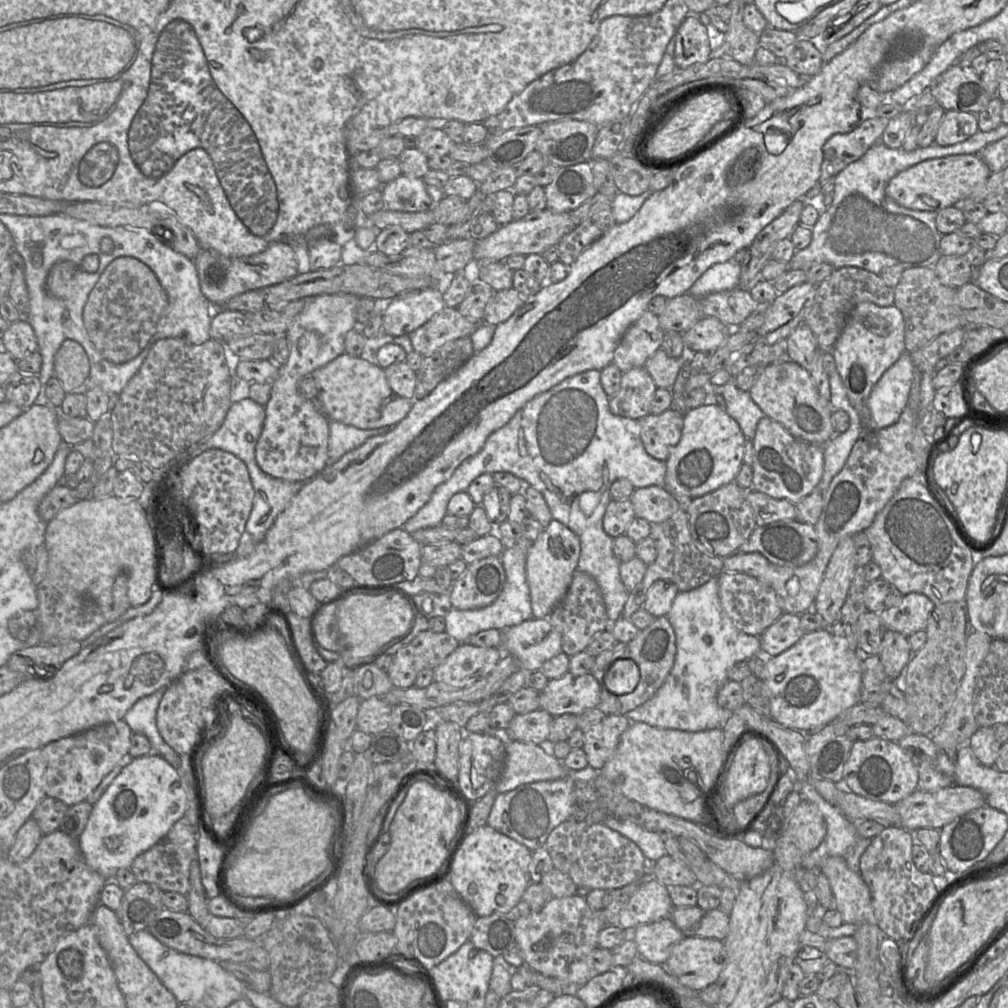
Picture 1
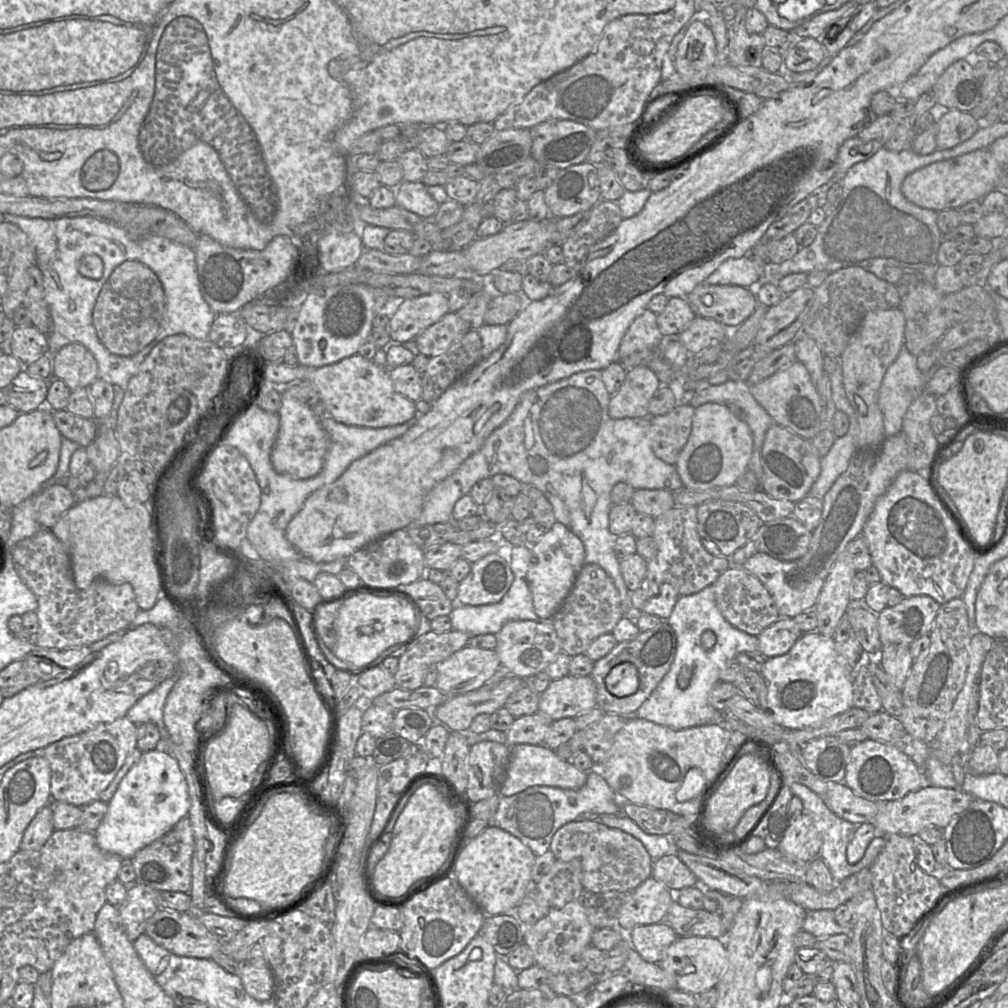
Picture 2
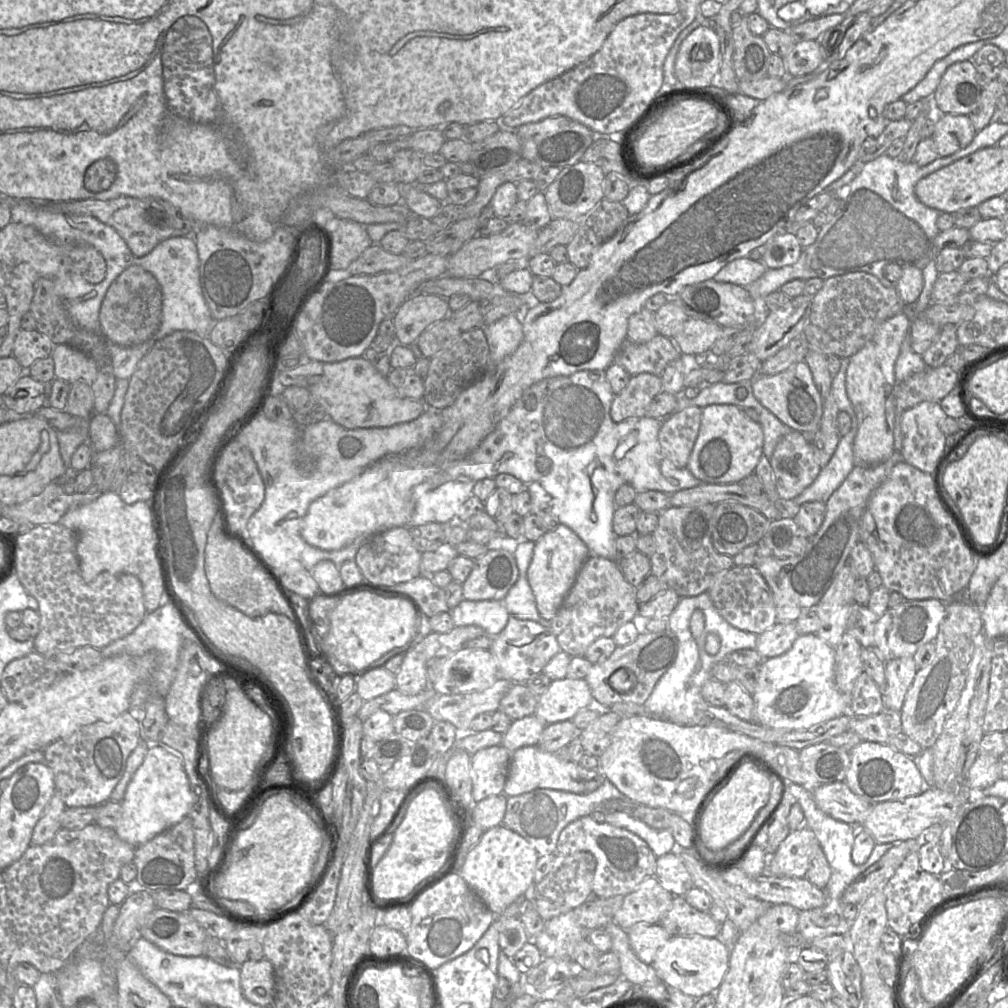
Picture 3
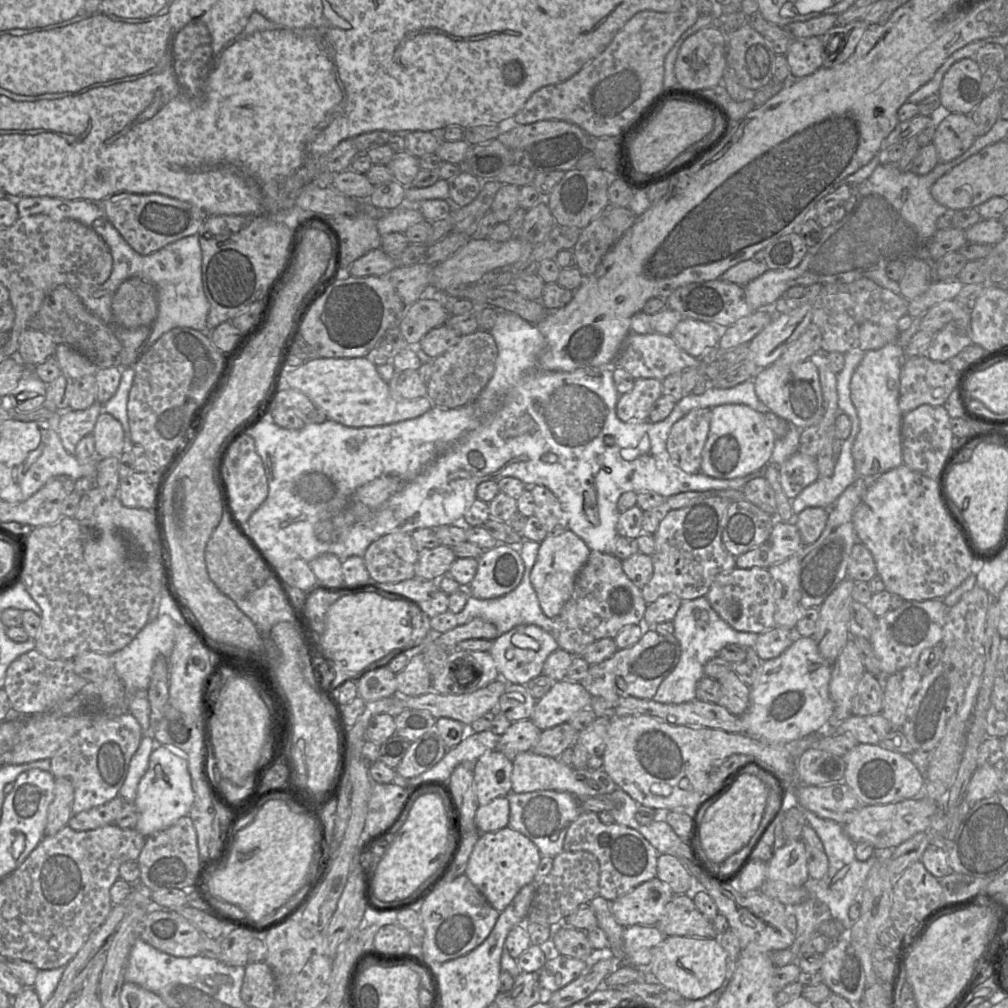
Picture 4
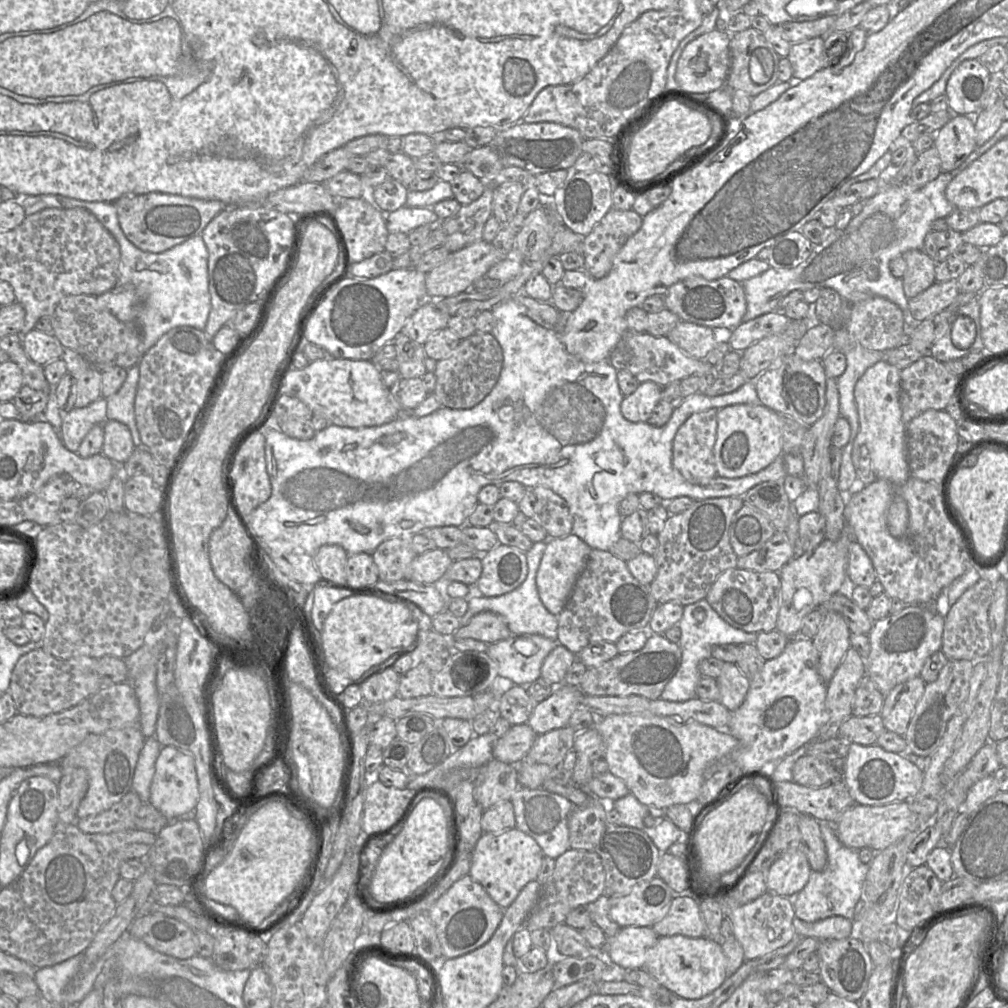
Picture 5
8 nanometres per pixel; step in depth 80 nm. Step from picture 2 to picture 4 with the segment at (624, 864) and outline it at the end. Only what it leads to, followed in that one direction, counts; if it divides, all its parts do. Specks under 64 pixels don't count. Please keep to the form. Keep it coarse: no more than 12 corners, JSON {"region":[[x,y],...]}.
{"region":[[583,811],[564,851],[600,865],[613,902],[657,877],[659,853],[637,830]]}

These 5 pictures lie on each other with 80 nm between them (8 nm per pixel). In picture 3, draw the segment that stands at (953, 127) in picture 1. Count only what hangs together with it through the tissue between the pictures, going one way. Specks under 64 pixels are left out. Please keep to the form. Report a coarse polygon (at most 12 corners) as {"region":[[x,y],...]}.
{"region":[[947,113],[932,139],[946,157],[967,147],[976,133],[968,115]]}

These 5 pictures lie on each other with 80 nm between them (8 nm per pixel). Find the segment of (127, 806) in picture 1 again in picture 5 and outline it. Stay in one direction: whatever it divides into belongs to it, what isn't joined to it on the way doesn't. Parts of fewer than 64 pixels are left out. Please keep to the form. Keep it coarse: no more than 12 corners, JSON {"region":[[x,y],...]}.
{"region":[[162,746],[149,804],[171,821],[198,800],[192,754]]}

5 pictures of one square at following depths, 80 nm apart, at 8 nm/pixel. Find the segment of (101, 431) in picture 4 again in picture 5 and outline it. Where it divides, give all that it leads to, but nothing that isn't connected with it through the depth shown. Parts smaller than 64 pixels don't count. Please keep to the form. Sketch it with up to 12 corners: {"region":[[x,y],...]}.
{"region":[[103,423],[101,454],[125,463],[135,449],[129,428]]}

